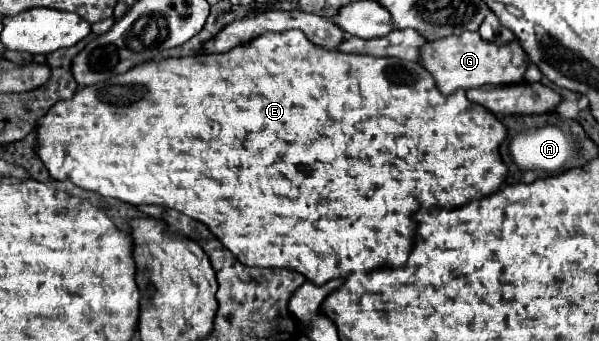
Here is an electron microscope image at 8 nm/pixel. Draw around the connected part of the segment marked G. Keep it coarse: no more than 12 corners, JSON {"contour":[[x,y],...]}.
{"contour":[[477,32],[421,46],[441,94],[523,82],[517,40]]}

